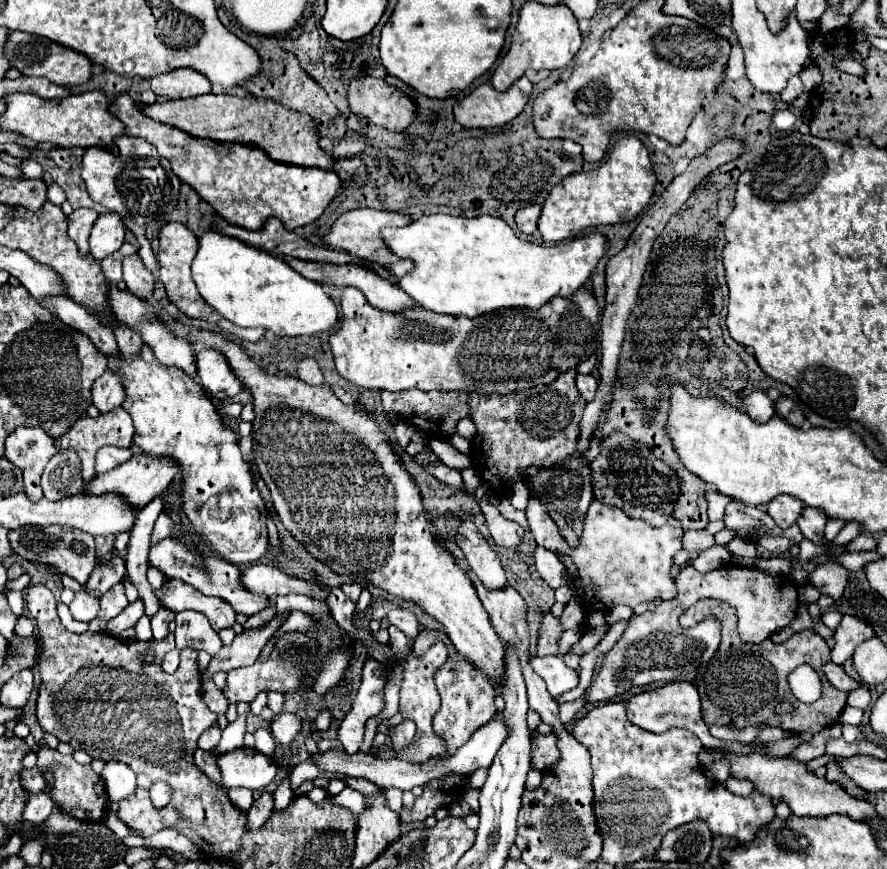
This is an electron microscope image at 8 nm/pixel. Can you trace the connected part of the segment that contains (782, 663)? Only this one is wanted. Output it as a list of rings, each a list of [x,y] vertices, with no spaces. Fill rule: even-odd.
[[[703,599],[699,603],[695,603],[693,607],[689,607],[683,615],[681,615],[681,625],[685,625],[685,621],[701,621],[709,615],[715,615],[721,625],[723,625],[723,641],[719,645],[719,653],[705,665],[699,667],[697,677],[695,677],[695,687],[699,691],[701,697],[701,711],[703,711],[703,721],[707,725],[737,725],[737,727],[749,727],[749,725],[773,725],[773,727],[781,727],[787,733],[819,733],[825,727],[831,727],[837,723],[843,707],[845,707],[845,699],[847,693],[835,689],[825,675],[821,673],[821,663],[829,661],[829,647],[827,643],[811,629],[799,631],[795,635],[791,635],[787,641],[783,643],[773,643],[771,639],[765,639],[759,645],[749,645],[749,643],[741,643],[737,637],[737,615],[735,609],[723,601],[717,599]],[[799,665],[811,665],[819,675],[821,675],[821,683],[823,683],[823,693],[815,703],[801,703],[793,697],[789,683],[787,683],[787,675],[799,667]],[[781,703],[791,703],[795,705],[793,711],[789,713],[777,713],[777,705]]]

